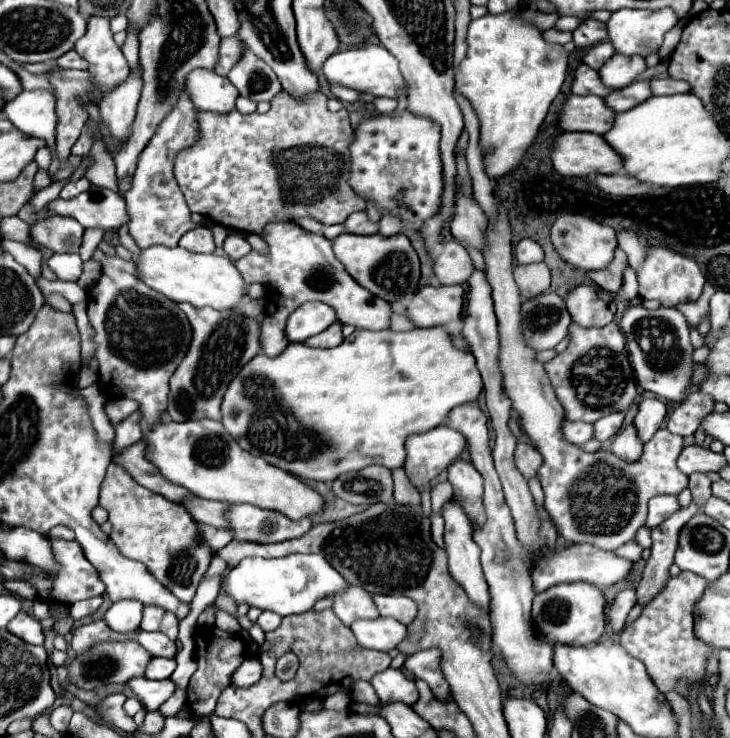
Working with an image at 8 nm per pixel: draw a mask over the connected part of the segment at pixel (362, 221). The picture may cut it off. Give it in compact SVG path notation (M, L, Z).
M366 210L354 212L352 216L348 216L344 226L346 226L346 232L354 232L354 234L376 234L378 232L378 222L370 222Z

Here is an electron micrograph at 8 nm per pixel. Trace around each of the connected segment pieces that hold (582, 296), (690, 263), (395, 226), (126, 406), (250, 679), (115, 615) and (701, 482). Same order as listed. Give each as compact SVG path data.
M586 284L570 290L570 294L566 296L566 306L572 320L584 328L590 328L590 326L600 328L610 324L614 318L608 304L602 298L598 298L594 288Z
M646 244L646 248L648 248L646 258L636 272L638 284L640 284L640 288L638 288L640 298L658 300L662 306L676 306L680 302L694 302L700 298L706 278L700 270L700 266L696 264L696 260L682 256L674 250L668 250L664 246Z
M394 214L382 216L382 220L380 220L380 234L392 236L392 234L398 234L402 230L404 230L404 220L400 216L394 216Z
M118 398L112 402L106 402L106 414L110 416L112 424L124 420L128 414L132 414L136 410L138 410L138 402L130 400L130 398Z
M248 656L242 666L234 672L232 676L232 684L234 686L252 686L258 682L260 678L260 672L262 672L262 664L256 660L256 656Z
M120 600L108 608L104 620L116 632L132 632L134 628L140 626L142 608L144 606L138 600Z
M694 474L694 476L690 476L690 492L692 492L692 500L700 506L700 508L704 508L704 504L706 504L706 500L712 496L712 492L710 492L710 478L706 476L706 474Z

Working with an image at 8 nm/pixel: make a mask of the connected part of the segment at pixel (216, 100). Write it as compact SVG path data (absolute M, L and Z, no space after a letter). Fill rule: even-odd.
M192 70L186 78L186 92L198 110L232 112L236 108L238 90L228 78L218 76L214 70Z

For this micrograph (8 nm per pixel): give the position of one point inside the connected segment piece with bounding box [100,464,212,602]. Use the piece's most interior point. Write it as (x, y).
(145, 526)

